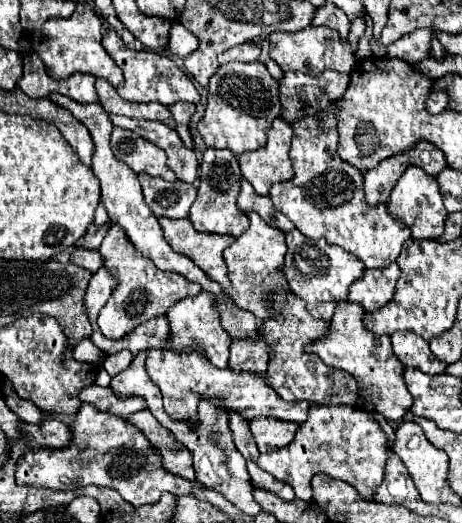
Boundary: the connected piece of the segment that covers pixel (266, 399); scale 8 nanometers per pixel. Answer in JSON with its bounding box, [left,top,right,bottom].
[147,350,309,428]

